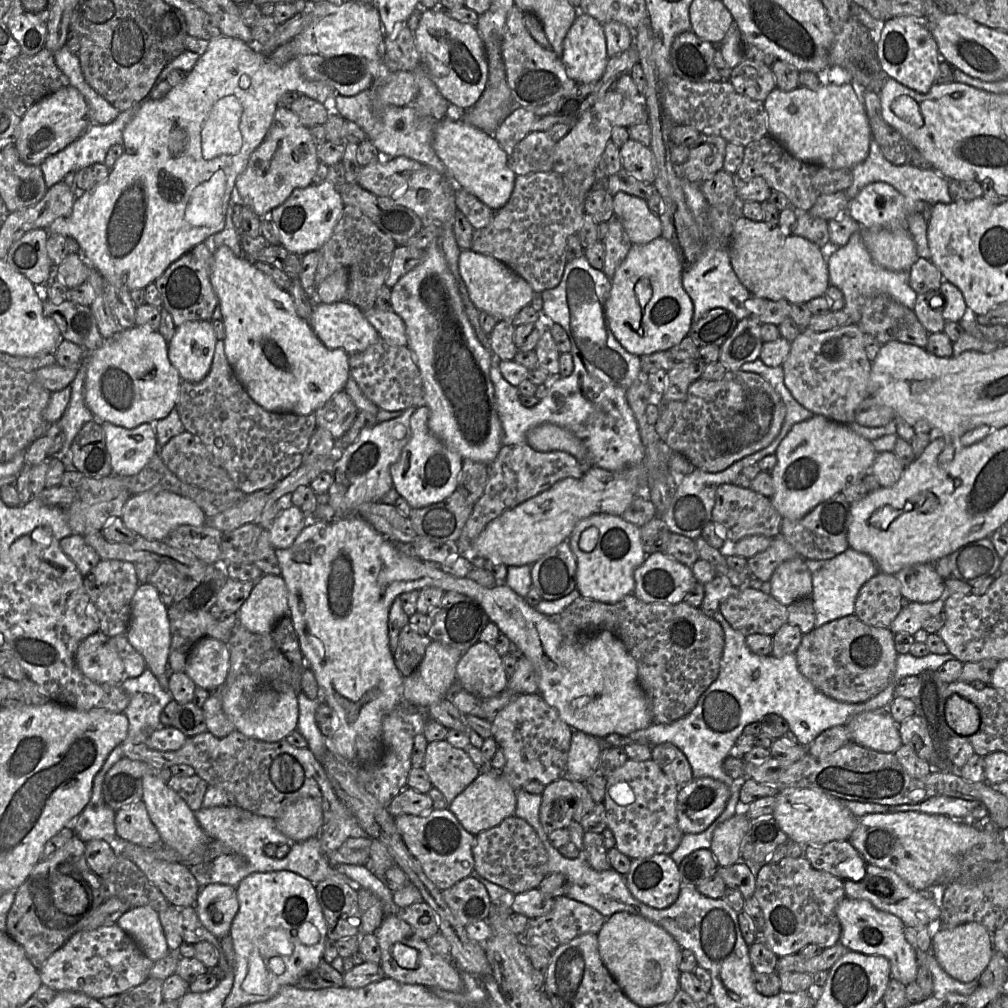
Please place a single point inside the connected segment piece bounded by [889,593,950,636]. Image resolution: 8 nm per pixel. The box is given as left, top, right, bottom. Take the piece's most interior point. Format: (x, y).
(911, 618)

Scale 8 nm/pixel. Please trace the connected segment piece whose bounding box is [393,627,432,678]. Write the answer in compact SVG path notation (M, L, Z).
M408 627L400 632L393 659L403 678L410 676L416 670L431 641L427 635L421 636Z

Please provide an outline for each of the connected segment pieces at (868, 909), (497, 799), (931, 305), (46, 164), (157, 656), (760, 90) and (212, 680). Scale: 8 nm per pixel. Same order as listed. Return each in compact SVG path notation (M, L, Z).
M847 897L837 906L836 915L841 924L839 943L851 951L860 952L866 955L880 955L886 957L890 962L891 978L901 982L905 986L915 982L919 968L916 953L905 938L905 926L900 918L893 914L878 910L869 901L850 899Z
M491 771L479 774L447 808L455 815L465 830L476 836L499 825L505 818L515 815L516 792L517 790L499 772Z
M939 290L917 294L913 311L929 334L944 330L946 321L942 316L943 307L944 298Z
M132 107L119 113L117 118L109 124L91 124L89 128L74 142L58 153L47 157L40 165L47 188L63 181L69 172L78 170L95 163L104 163L108 150L115 144L121 144L125 126L130 122L136 112Z
M139 584L131 601L131 619L126 631L130 644L142 654L147 668L157 678L161 688L168 690L168 656L171 644L170 625L166 605L162 602L155 586Z
M744 58L732 69L729 80L738 94L763 103L777 87L770 66L760 59Z
M202 638L190 650L185 673L197 687L212 693L225 684L229 668L227 644L215 638Z

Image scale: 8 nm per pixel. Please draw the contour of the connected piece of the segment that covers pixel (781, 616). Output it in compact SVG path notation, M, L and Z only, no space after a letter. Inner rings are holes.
M739 587L736 595L732 595L722 602L719 611L732 628L745 636L763 634L773 637L782 625L788 623L787 606L778 602L769 592L750 587Z

